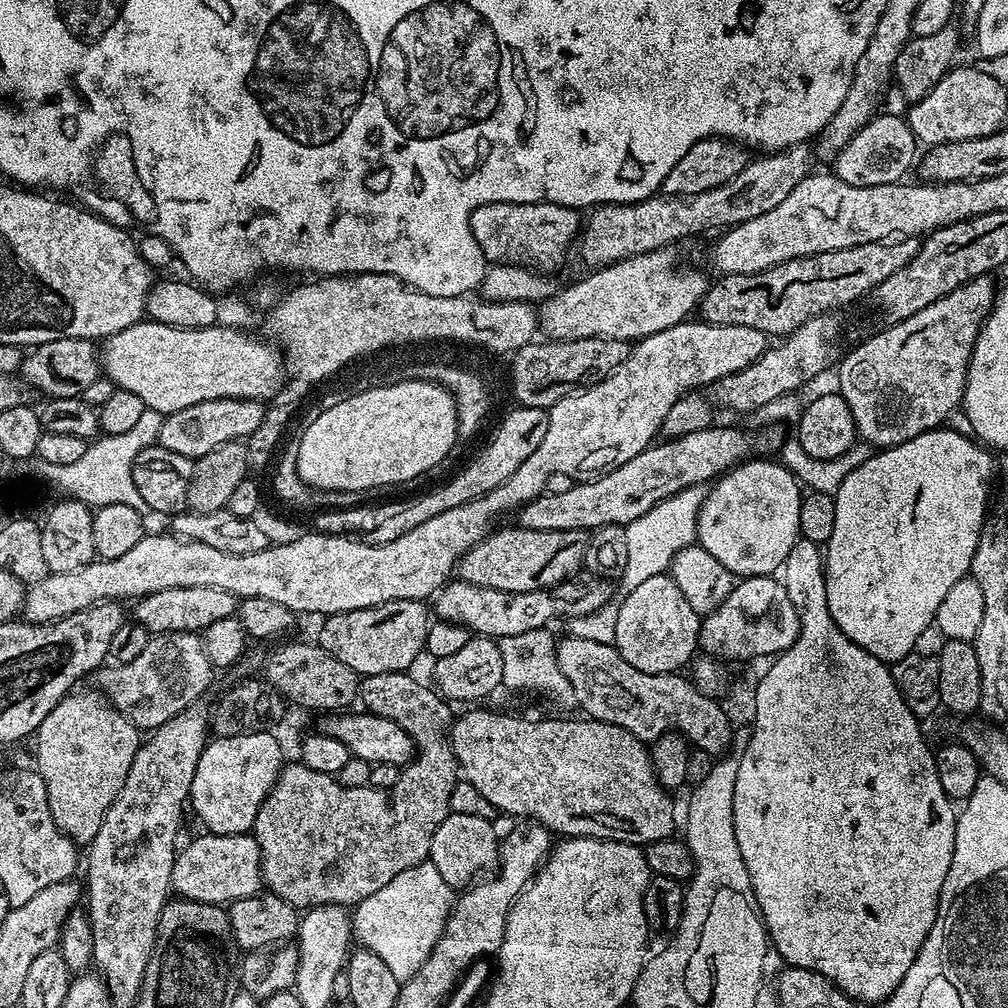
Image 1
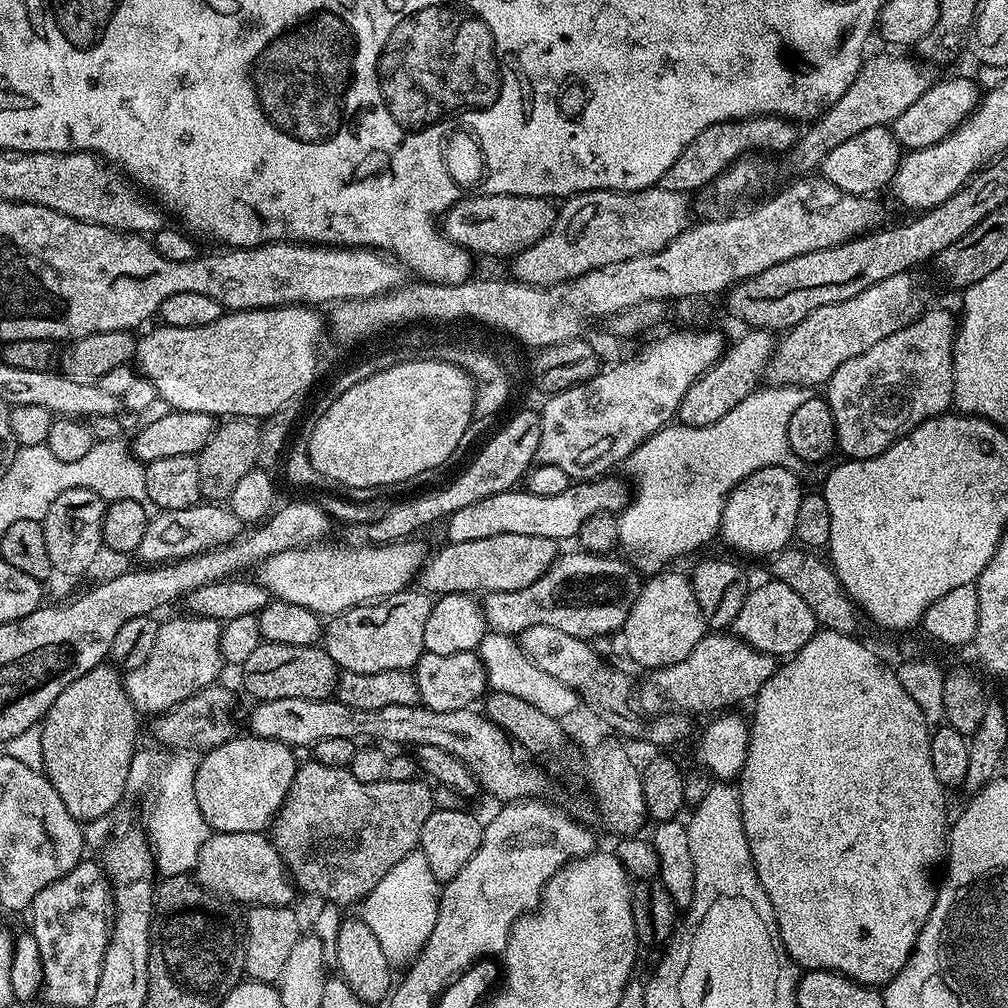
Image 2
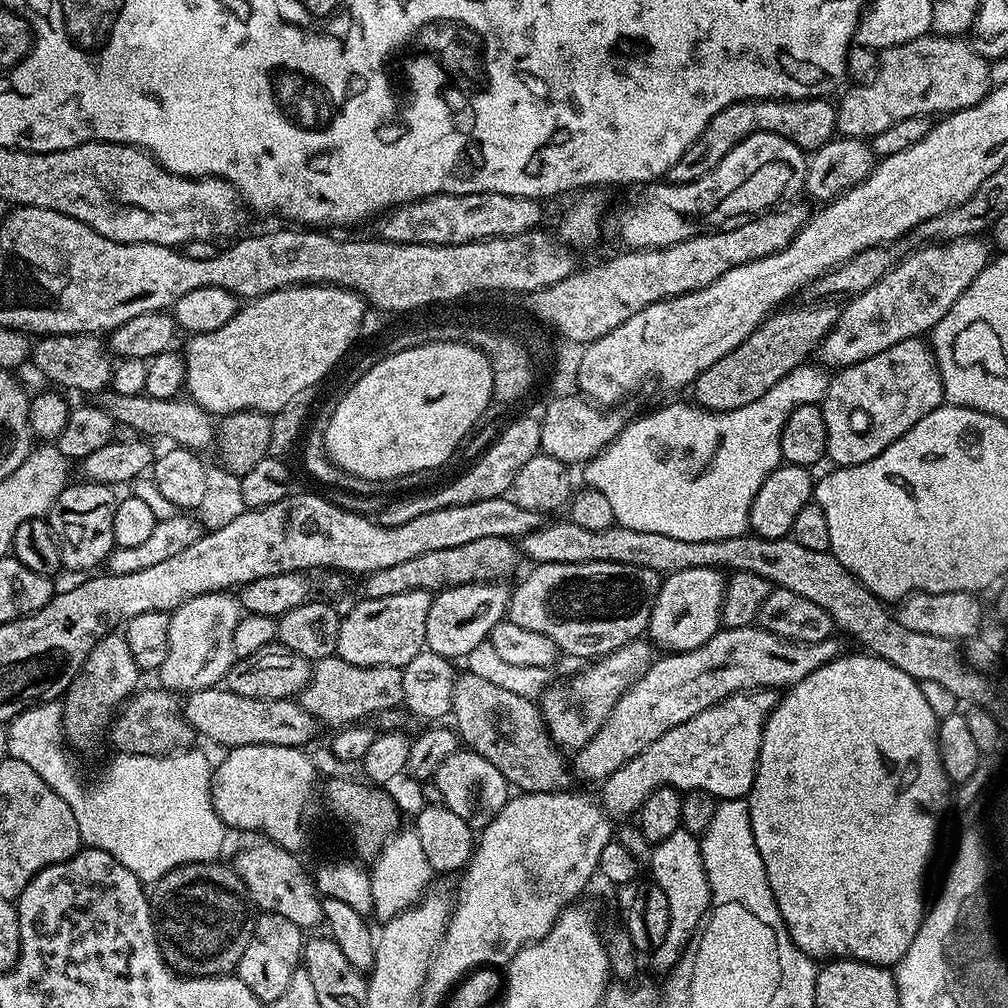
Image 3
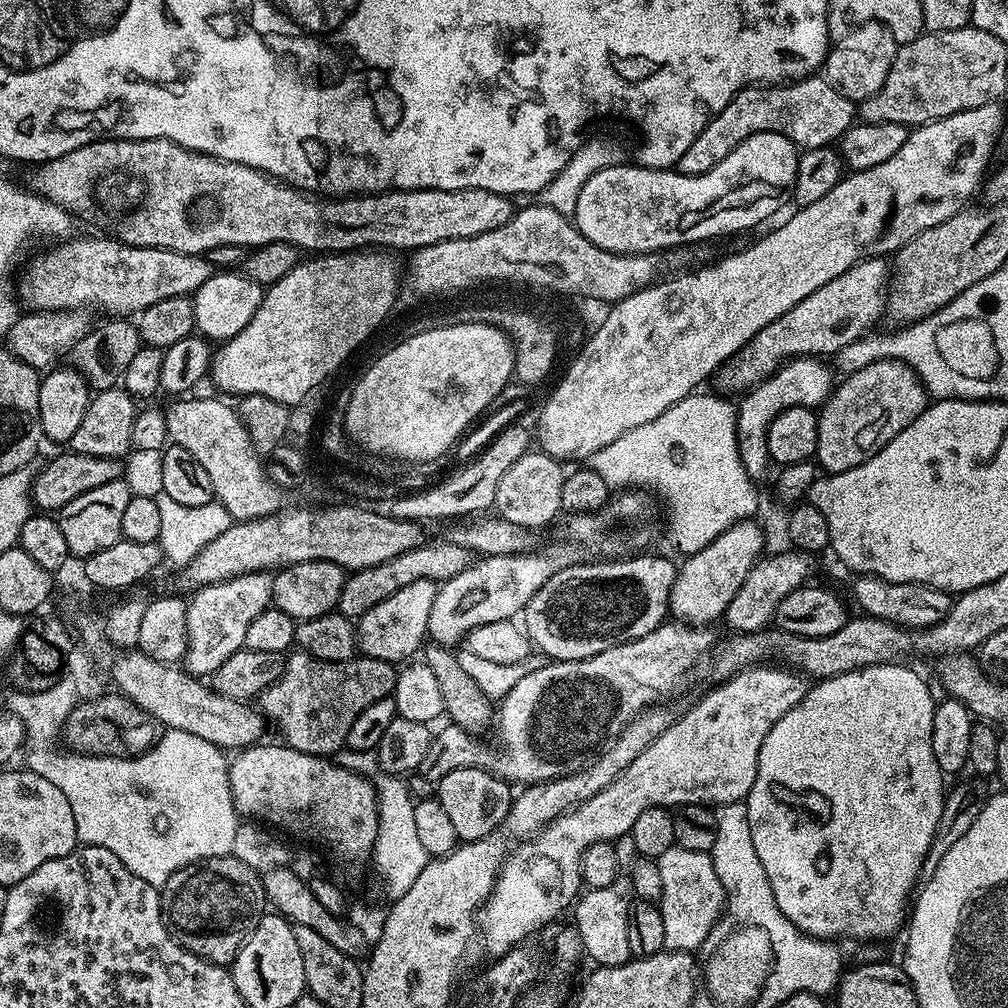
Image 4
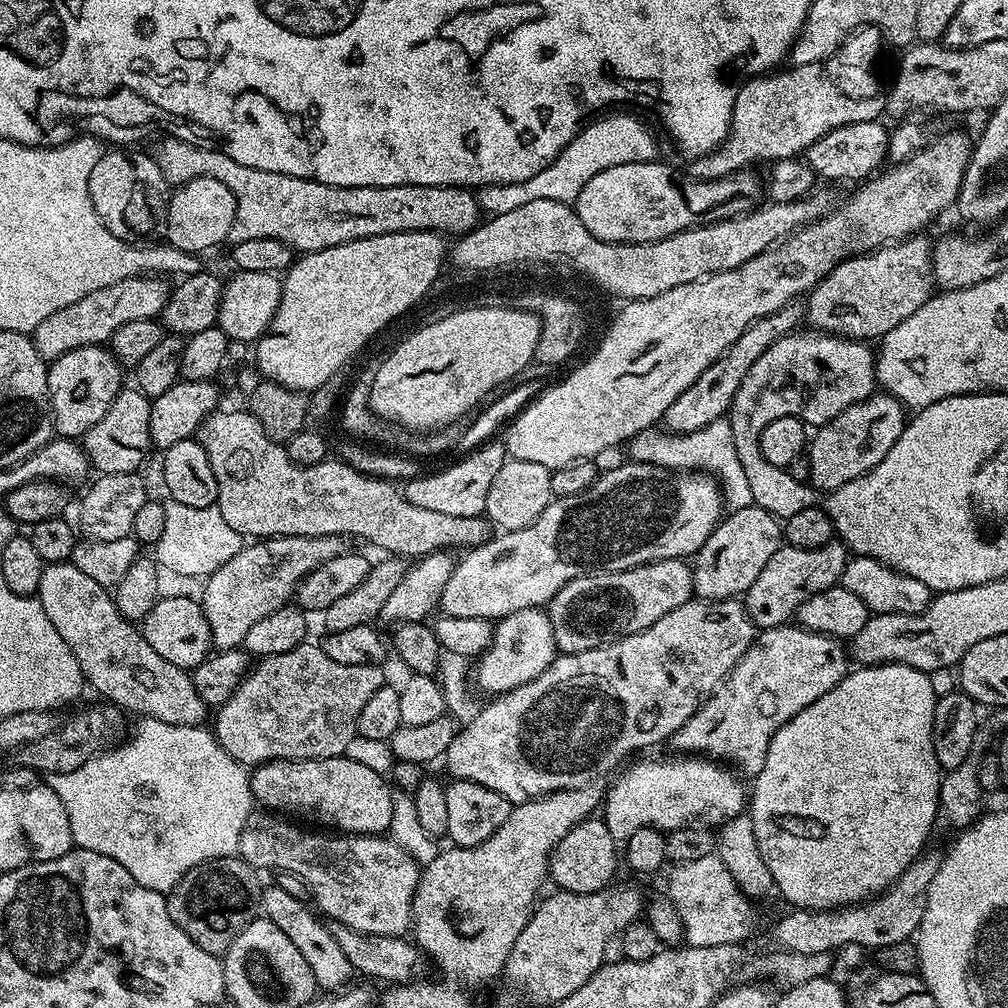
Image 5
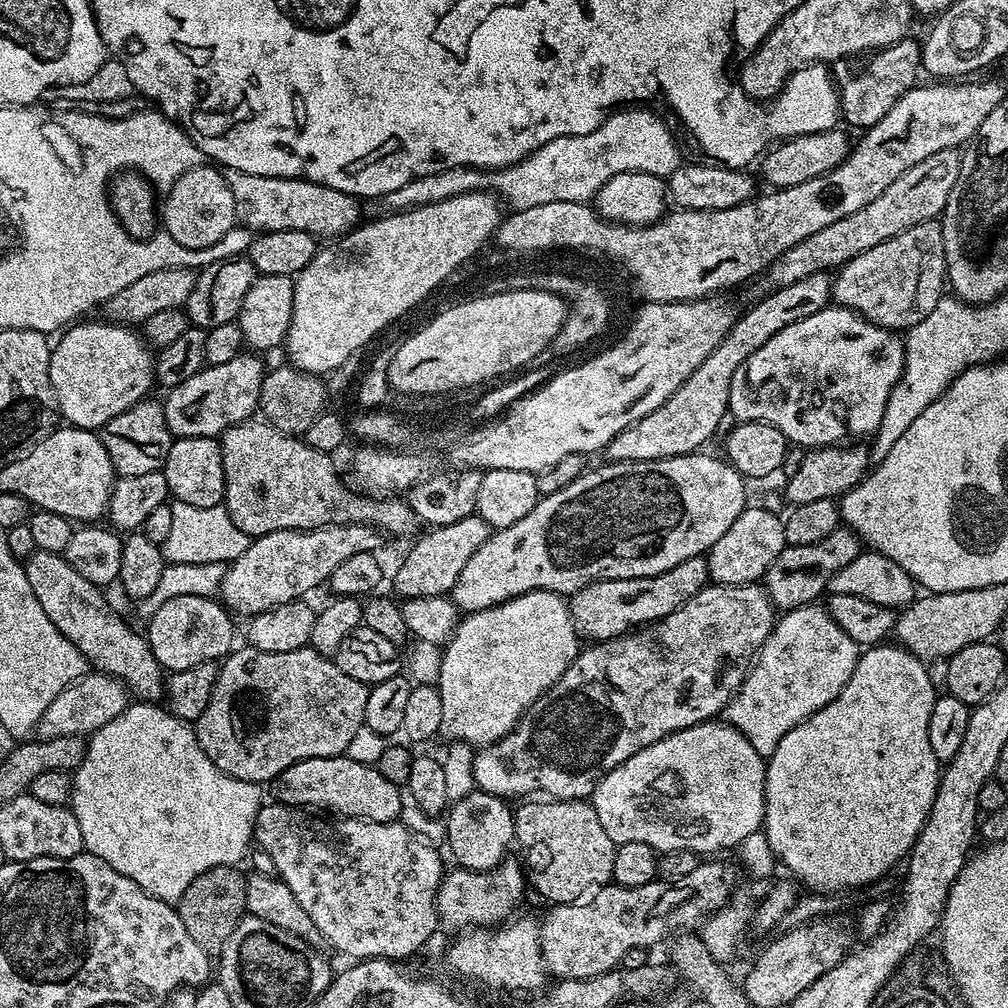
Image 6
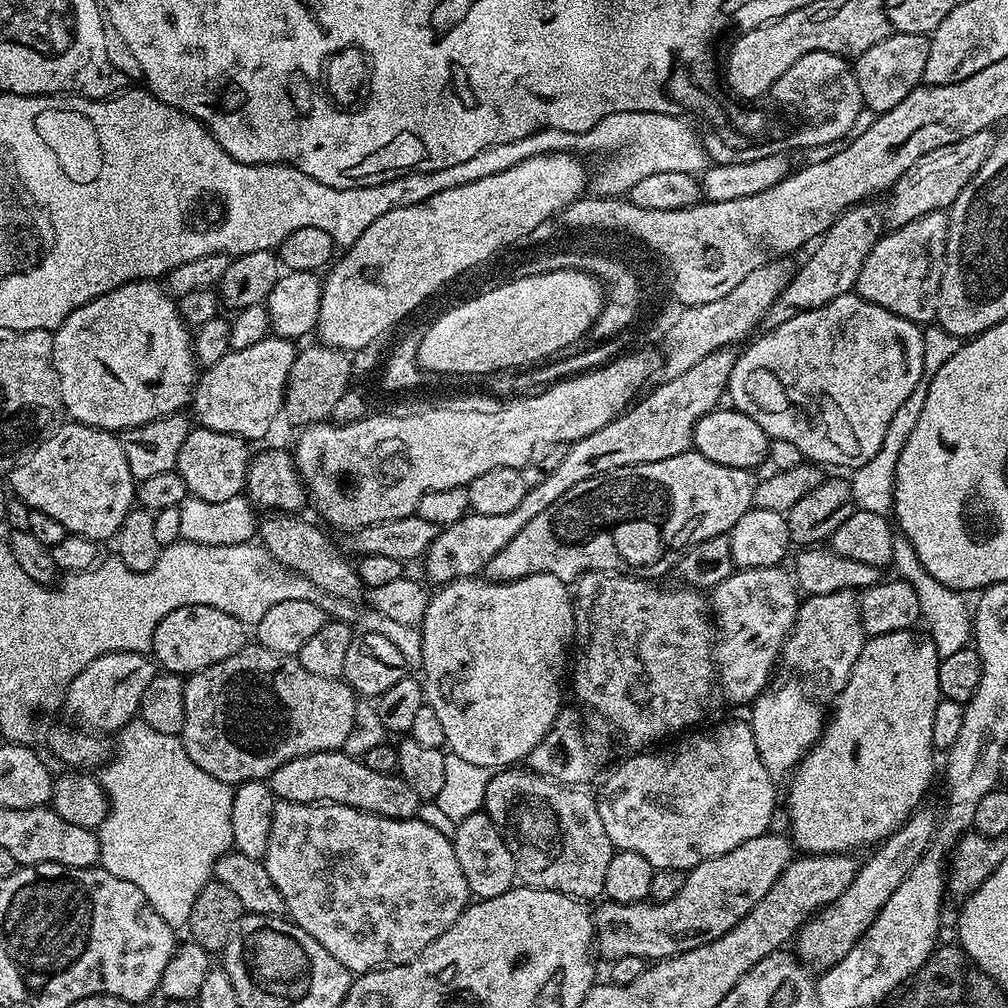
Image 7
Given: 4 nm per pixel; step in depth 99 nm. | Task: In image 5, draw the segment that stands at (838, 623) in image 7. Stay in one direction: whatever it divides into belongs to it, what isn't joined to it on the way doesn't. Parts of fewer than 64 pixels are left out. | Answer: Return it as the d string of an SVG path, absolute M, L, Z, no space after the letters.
M792 622L777 628L763 629L746 650L746 654L742 654L732 673L708 697L708 701L674 733L670 741L671 747L676 747L680 754L699 754L712 762L733 764L728 766L735 769L741 777L754 778L760 773L762 766L766 766L766 750L770 750L770 738L774 738L776 731L790 722L790 718L794 718L798 710L806 710L806 706L818 702L822 694L834 690L834 686L838 686L838 682L842 682L849 671L850 656L845 645L839 640L833 640L831 636L811 632Z

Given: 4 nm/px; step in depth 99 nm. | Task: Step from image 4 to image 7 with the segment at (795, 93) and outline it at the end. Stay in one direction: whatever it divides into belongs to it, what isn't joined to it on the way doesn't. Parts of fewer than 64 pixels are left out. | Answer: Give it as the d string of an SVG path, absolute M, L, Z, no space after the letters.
M893 31L882 42L870 46L870 50L855 57L854 71L863 107L873 114L894 110L894 106L898 106L906 94L921 87L926 58L930 58L930 39L927 35L898 31Z

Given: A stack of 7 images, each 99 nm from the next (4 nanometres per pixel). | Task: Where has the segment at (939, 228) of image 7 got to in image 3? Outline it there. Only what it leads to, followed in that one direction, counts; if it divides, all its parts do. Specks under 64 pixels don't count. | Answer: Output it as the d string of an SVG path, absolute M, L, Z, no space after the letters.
M820 302L815 306L808 306L812 308L785 307L783 310L773 312L771 316L764 319L763 324L753 330L750 338L746 338L734 350L730 350L730 354L718 358L718 362L714 362L714 366L702 370L702 374L696 379L695 384L691 385L690 393L692 392L693 396L691 399L708 412L729 412L738 410L738 406L750 406L750 402L758 402L758 398L762 398L762 394L766 394L766 390L770 390L770 386L782 382L782 378L786 378L786 374L790 374L790 370L805 363L811 357L808 355L811 352L813 355L819 349L820 343L824 341L828 331L836 324L838 308L837 305L832 304L835 303Z

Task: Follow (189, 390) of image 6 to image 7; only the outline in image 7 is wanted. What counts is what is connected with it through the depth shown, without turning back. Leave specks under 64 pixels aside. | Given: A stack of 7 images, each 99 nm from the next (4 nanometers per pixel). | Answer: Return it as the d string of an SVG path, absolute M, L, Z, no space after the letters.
M275 334L247 350L229 350L220 361L203 369L192 389L190 409L194 420L196 415L195 423L201 428L241 436L246 442L262 439L272 423L281 419L286 382L297 351L293 341Z

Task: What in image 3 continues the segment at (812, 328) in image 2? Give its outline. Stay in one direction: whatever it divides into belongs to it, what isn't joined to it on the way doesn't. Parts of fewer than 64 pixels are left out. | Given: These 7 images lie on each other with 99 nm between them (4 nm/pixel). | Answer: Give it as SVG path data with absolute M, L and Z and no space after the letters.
M969 238L925 244L912 250L916 252L910 253L905 260L897 259L891 270L881 280L874 282L870 290L856 293L845 303L848 304L845 308L839 309L836 324L820 343L819 363L832 370L849 368L851 364L874 358L874 354L882 354L882 350L890 350L890 346L898 346L898 342L915 340L931 333L932 327L942 322L942 318L946 318L946 310L950 310L950 306L958 302L958 298L968 289L970 282L974 282L974 278L978 278L978 274L982 274L982 270L988 265L989 245L984 245L982 241L980 238Z

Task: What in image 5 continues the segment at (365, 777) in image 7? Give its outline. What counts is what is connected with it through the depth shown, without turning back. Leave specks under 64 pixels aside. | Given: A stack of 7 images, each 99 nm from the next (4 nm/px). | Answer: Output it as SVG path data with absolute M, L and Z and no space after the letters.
M343 754L321 760L266 760L251 769L250 777L252 799L257 805L273 813L287 814L289 817L299 818L301 821L311 822L313 825L323 826L340 834L379 836L388 832L390 818L394 816L394 802L397 797L385 773L370 770L370 766L362 766L362 762L354 762Z

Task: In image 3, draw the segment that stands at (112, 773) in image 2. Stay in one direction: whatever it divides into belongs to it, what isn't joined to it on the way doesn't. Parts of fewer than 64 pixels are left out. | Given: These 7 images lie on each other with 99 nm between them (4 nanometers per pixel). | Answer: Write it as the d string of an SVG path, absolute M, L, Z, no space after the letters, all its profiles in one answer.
M123 634L103 636L94 650L90 650L86 662L62 697L62 731L65 741L73 749L92 748L99 742L100 736L101 740L107 737L120 705L137 691L136 683L140 676L142 677L142 669L134 662Z

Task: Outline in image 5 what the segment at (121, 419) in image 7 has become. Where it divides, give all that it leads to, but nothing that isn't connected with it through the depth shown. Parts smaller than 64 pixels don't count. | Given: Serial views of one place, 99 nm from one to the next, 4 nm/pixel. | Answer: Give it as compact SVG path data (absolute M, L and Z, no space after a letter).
M99 344L70 350L48 364L48 401L52 407L55 431L64 438L80 438L110 410L119 394L122 365L107 347Z

